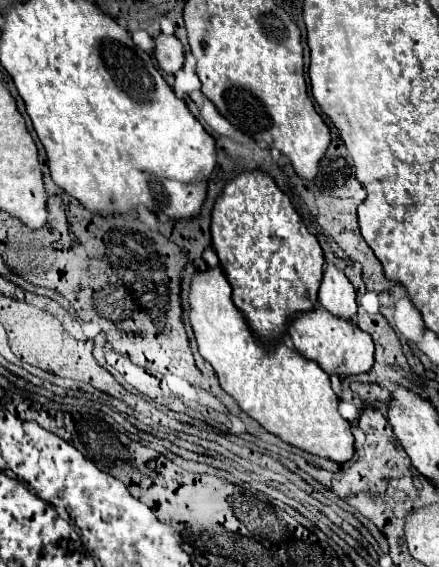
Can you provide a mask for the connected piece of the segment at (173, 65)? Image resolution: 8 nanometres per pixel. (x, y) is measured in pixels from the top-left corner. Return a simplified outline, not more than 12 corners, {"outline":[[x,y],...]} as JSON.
{"outline":[[158,35],[154,57],[164,73],[184,65],[184,47],[174,35]]}

